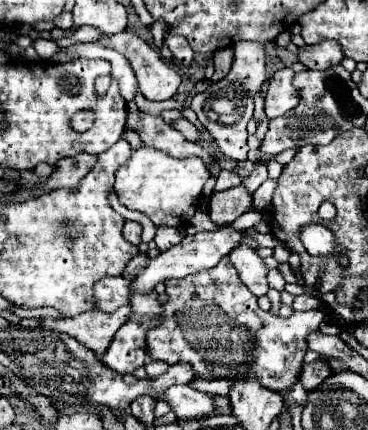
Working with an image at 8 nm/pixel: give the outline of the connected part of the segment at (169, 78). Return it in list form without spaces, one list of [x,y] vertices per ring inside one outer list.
[[[122,32],[122,34],[112,34],[112,36],[102,36],[100,40],[96,40],[98,46],[102,48],[114,48],[116,52],[124,54],[138,78],[140,84],[140,92],[148,98],[148,100],[168,100],[178,92],[180,86],[180,74],[176,74],[162,58],[158,58],[158,52],[152,50],[142,38],[138,38],[132,32]]]

